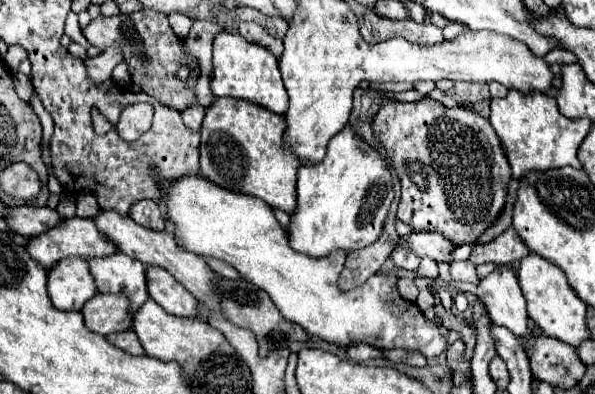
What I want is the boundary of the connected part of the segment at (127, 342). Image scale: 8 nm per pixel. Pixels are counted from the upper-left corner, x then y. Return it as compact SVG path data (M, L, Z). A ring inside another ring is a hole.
M129 329L129 331L119 331L119 333L111 333L111 335L107 335L107 339L109 339L115 347L125 349L129 355L143 355L143 353L145 353L143 347L141 347L141 343L139 343L139 339L137 339L137 335L133 333L133 329Z

